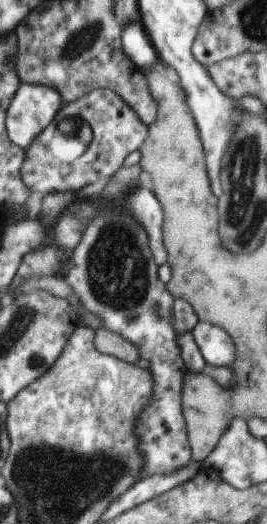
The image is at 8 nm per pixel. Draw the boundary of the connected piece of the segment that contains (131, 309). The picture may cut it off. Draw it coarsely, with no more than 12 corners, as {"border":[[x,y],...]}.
{"border":[[139,165],[105,184],[66,282],[149,360],[139,480],[193,460],[188,368],[174,296],[121,202]]}

